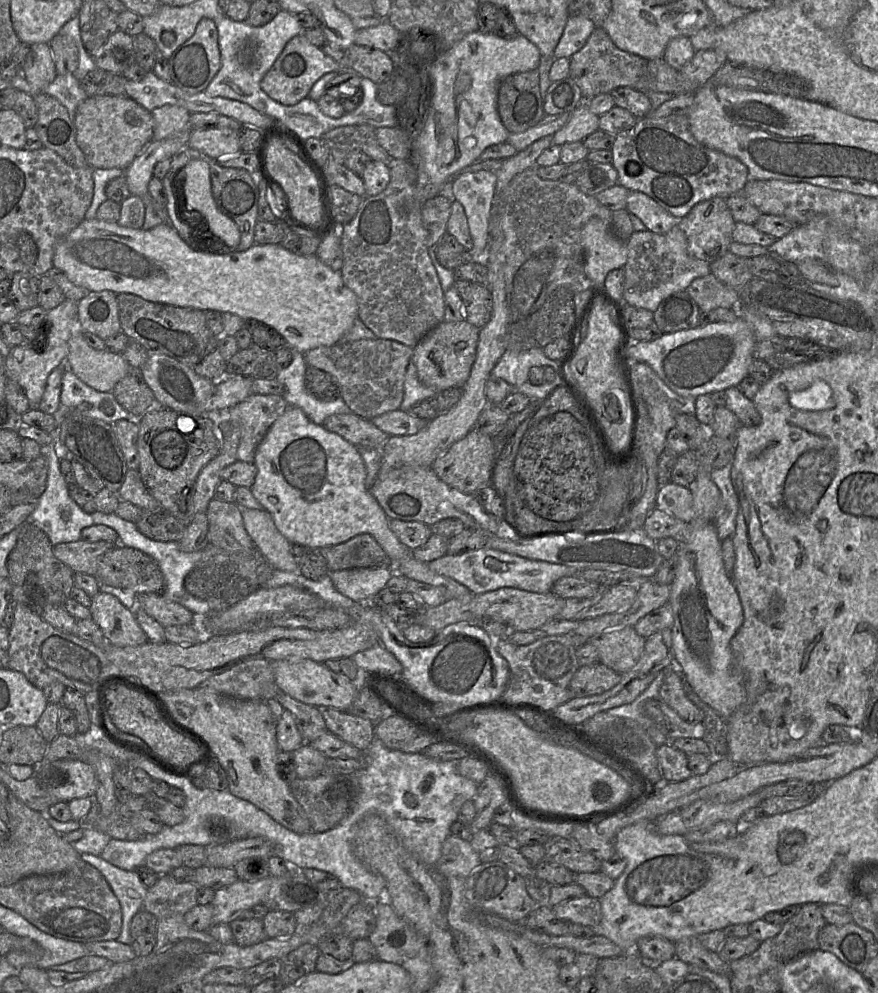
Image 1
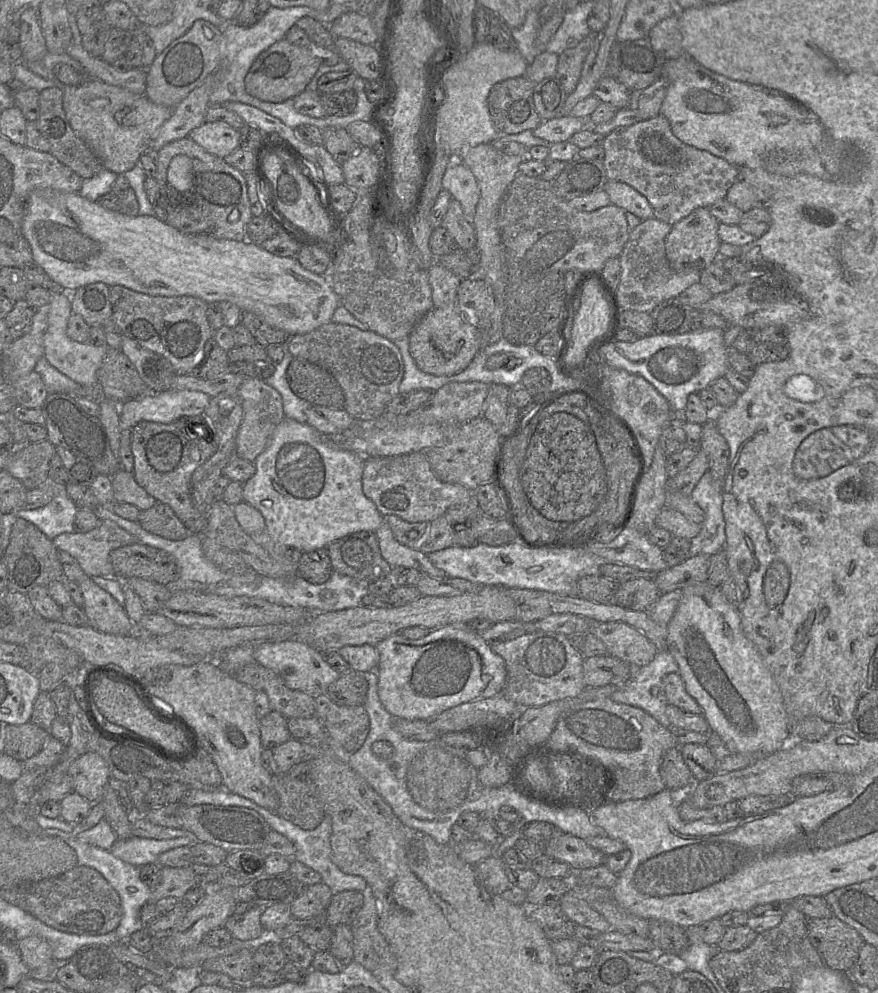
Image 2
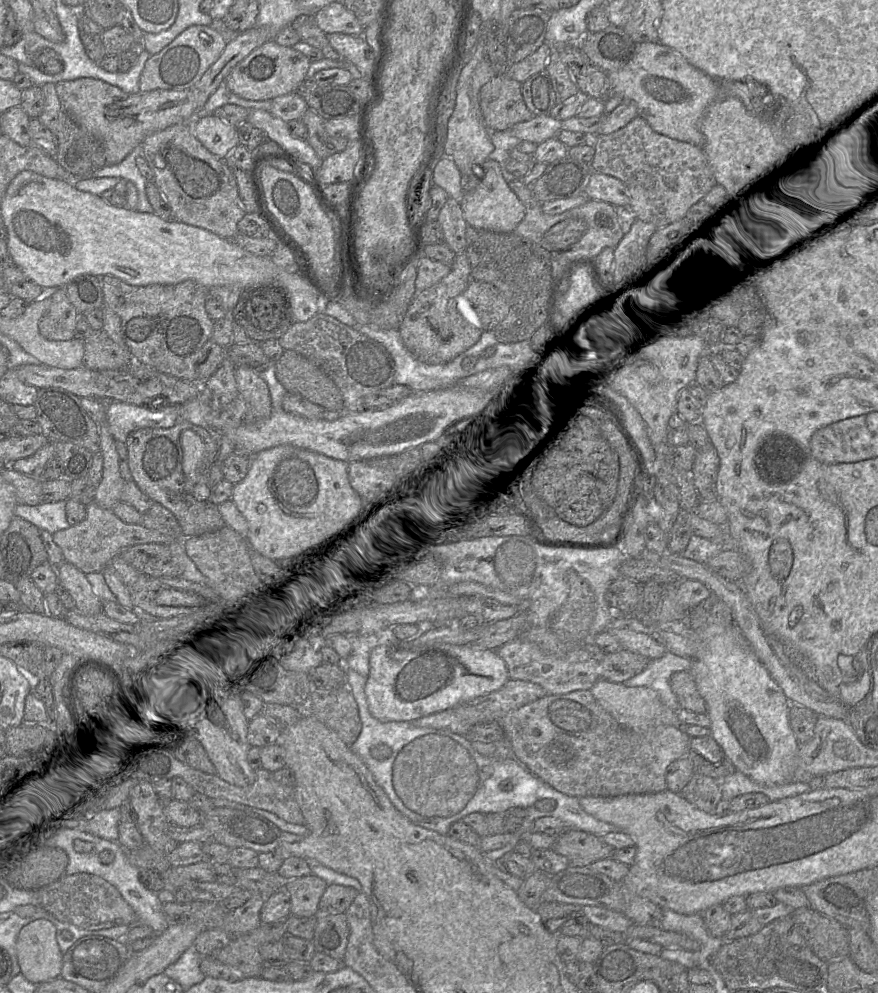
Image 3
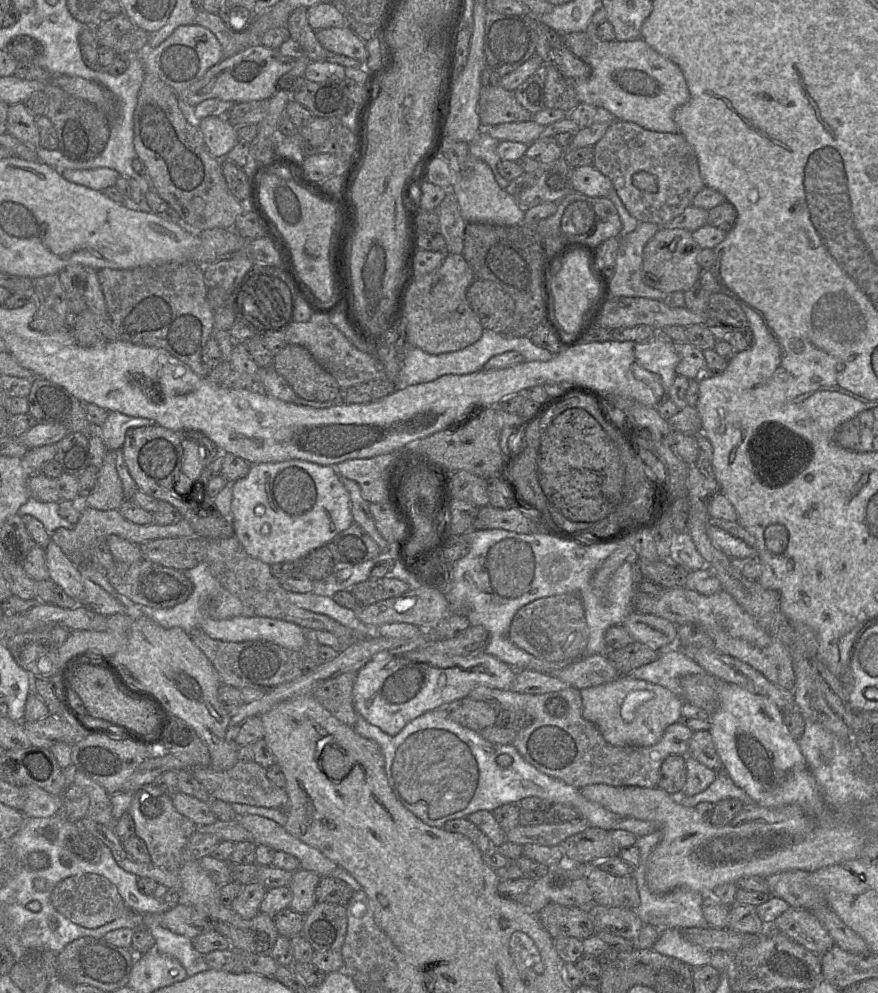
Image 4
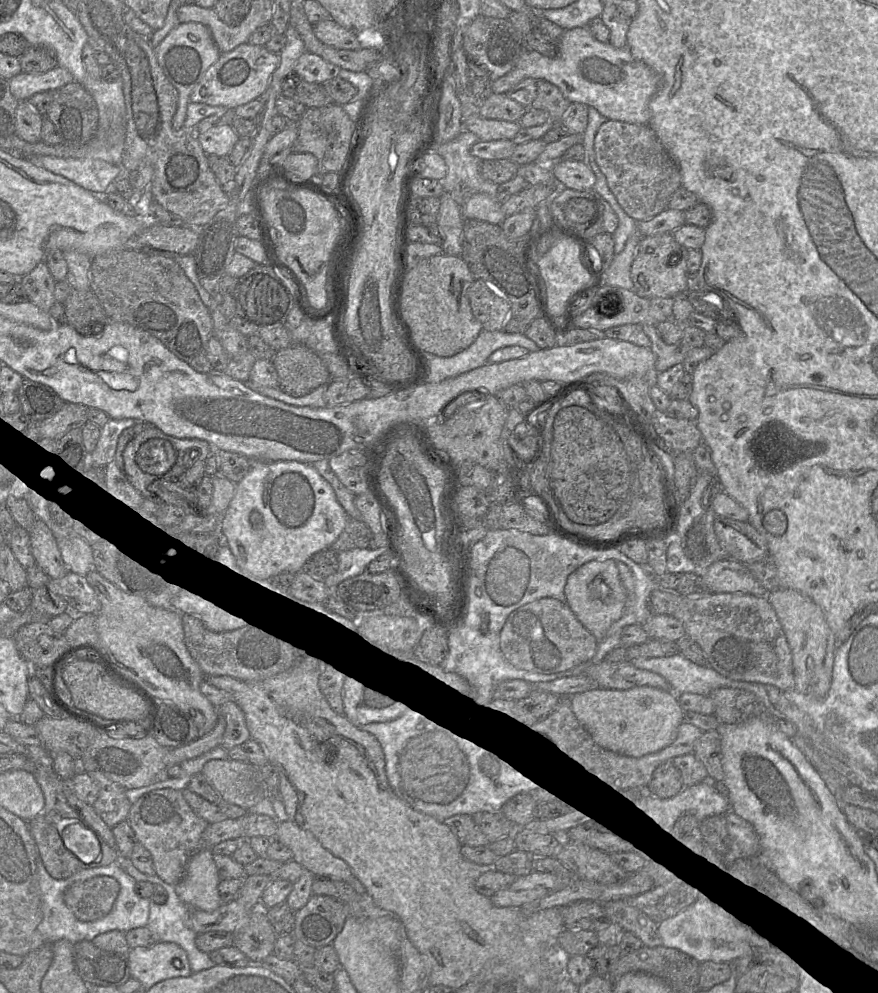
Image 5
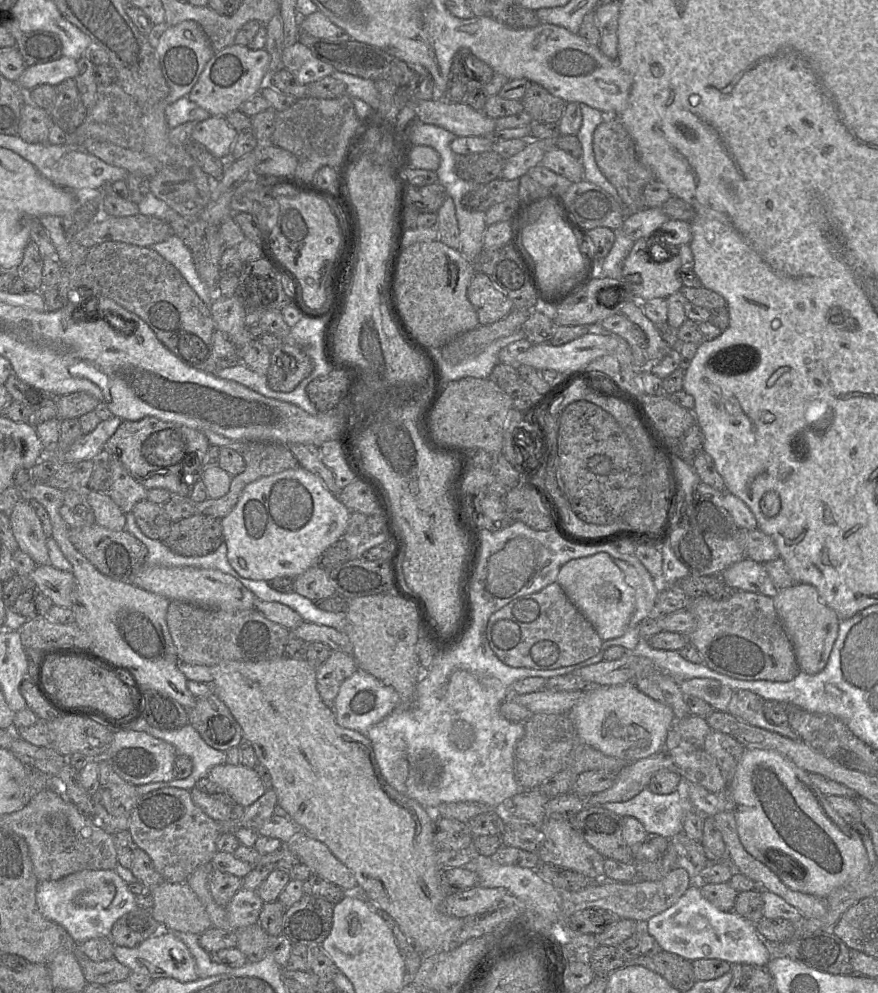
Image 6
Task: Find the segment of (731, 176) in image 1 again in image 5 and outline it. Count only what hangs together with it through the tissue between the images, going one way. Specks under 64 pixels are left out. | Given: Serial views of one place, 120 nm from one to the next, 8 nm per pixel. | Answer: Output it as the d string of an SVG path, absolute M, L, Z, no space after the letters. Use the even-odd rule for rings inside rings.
M607 120L598 129L596 162L624 211L636 222L649 220L669 209L674 192L682 187L680 169L649 125Z

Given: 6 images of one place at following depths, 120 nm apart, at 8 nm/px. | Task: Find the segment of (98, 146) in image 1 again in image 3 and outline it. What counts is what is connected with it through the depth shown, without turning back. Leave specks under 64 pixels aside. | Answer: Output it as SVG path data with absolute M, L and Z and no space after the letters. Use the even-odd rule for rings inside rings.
M78 78L55 84L65 112L85 131L104 145L106 164L116 165L151 133L177 123L191 124L194 117L194 96L191 89L153 90L128 94L102 80Z

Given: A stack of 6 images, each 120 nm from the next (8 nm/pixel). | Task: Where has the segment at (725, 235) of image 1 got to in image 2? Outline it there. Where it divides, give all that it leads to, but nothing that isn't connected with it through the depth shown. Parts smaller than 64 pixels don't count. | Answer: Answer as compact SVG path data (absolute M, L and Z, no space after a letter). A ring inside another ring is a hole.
M709 208L694 210L672 226L665 240L665 250L671 268L676 272L704 270L717 260L721 240L718 236L719 221L711 215Z

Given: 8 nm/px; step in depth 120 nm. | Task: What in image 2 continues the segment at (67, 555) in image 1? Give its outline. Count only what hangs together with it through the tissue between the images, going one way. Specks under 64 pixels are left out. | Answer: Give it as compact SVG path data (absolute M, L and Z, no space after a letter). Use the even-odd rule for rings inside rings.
M102 520L100 525L86 533L62 533L53 540L54 547L70 554L88 577L114 576L110 553L112 550L134 544L136 538L111 520Z

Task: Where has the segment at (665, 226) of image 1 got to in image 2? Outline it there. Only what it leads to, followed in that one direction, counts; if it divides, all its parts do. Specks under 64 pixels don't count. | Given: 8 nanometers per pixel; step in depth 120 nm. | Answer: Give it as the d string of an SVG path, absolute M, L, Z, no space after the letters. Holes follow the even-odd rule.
M608 181L603 190L608 193L611 204L636 215L643 220L653 219L653 209L647 198L631 186L617 181Z

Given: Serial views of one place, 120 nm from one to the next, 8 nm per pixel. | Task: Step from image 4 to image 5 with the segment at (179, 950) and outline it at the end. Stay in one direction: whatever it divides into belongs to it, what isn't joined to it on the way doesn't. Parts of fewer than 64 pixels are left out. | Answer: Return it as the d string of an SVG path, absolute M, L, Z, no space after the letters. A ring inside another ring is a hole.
M119 858L119 865L132 876L137 882L150 882L154 885L160 885L167 892L167 901L163 904L157 904L151 901L148 924L146 925L155 935L158 941L172 942L179 945L187 954L188 962L192 973L197 973L214 967L216 964L210 960L208 953L202 952L196 946L196 937L198 934L190 928L190 914L192 908L183 903L177 895L174 885L169 885L161 878L155 875L147 875L140 872L133 866L130 859Z

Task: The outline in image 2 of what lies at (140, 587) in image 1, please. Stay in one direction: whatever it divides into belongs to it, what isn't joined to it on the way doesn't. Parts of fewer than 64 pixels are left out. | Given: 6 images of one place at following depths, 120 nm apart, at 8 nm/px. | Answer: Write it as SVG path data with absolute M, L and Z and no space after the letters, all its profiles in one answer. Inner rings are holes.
M134 543L110 553L114 576L120 580L142 578L164 586L172 586L179 576L175 558L158 548Z

